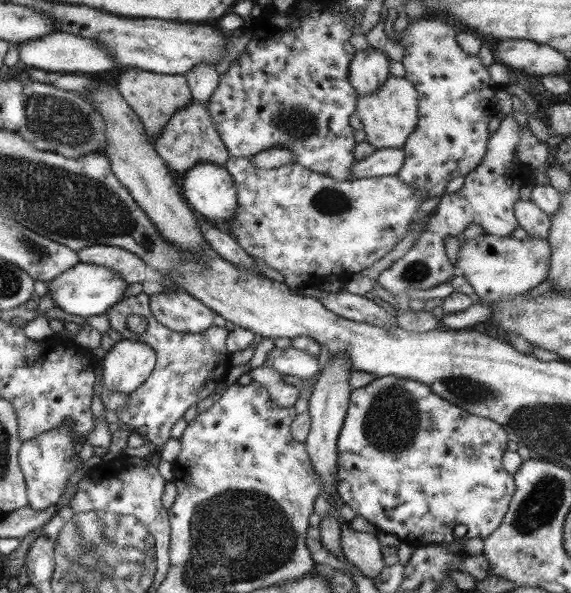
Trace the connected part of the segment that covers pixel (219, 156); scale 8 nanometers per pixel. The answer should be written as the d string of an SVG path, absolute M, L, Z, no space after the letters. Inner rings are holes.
M189 102L189 106L185 106L183 110L177 110L169 118L167 126L161 130L161 136L153 142L153 148L173 174L185 174L187 170L191 170L201 162L225 166L225 162L231 158L215 130L215 124L211 122L207 104L201 104L201 102Z

